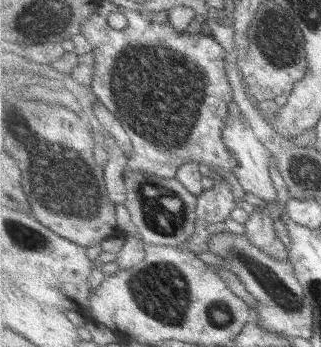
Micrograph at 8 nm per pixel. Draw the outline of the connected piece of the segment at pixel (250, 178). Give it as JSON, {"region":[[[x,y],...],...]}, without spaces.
{"region":[[[229,116],[224,129],[224,142],[238,159],[238,166],[235,167],[233,174],[238,180],[241,189],[266,201],[268,204],[277,202],[279,195],[277,195],[277,189],[275,189],[275,184],[270,174],[272,153],[255,136],[255,132],[253,132],[253,129],[249,126],[249,121],[245,117],[241,119]]]}

